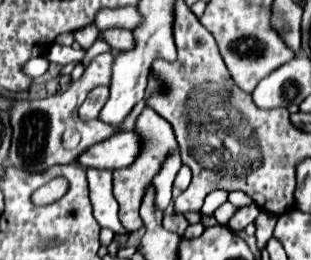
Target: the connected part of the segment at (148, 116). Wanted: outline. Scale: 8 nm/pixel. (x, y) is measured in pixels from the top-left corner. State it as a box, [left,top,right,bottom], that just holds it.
[114,107,178,233]

